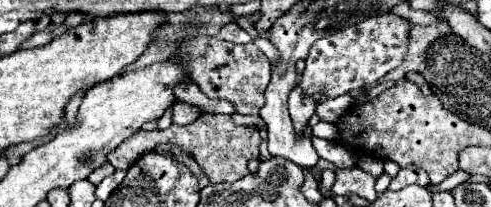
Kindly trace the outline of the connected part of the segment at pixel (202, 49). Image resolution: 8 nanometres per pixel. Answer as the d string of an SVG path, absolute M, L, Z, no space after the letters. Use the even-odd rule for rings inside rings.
M193 37L191 41L181 41L173 51L173 57L185 57L185 61L189 61L191 79L207 97L229 101L241 115L259 115L259 109L265 103L263 91L271 75L269 59L253 43L235 45L217 37Z

